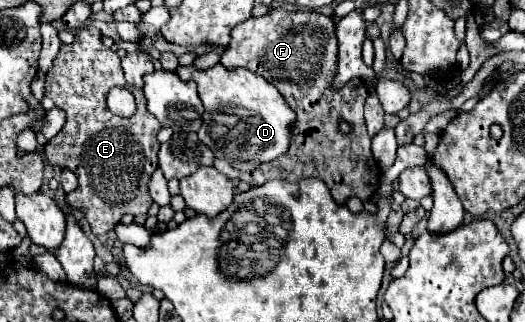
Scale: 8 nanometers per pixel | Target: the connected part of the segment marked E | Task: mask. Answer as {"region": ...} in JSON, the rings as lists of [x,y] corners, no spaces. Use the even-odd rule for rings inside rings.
{"region":[[[94,27],[80,29],[73,44],[61,46],[45,78],[45,96],[49,96],[57,108],[67,112],[67,122],[61,132],[45,144],[45,160],[75,172],[79,186],[67,194],[67,202],[85,214],[95,236],[111,232],[115,222],[125,214],[147,214],[153,204],[147,184],[157,168],[157,132],[161,130],[159,122],[147,112],[143,92],[127,86],[119,56],[101,44],[101,37],[101,32]],[[115,86],[133,92],[137,112],[131,118],[121,118],[109,112],[107,92]]]}

